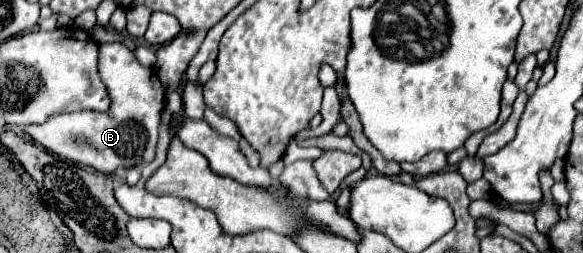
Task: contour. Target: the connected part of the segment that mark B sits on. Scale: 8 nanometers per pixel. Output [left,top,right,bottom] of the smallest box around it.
[23,42,165,174]

